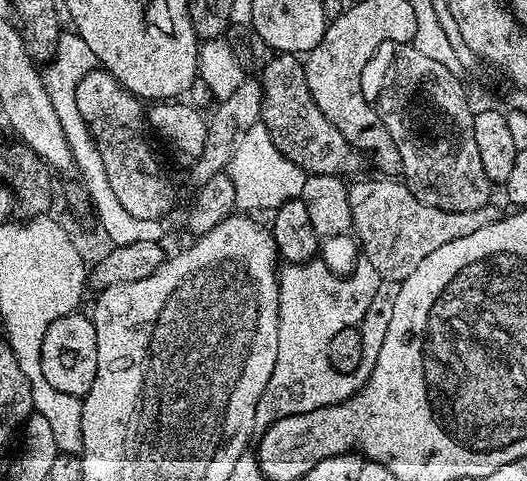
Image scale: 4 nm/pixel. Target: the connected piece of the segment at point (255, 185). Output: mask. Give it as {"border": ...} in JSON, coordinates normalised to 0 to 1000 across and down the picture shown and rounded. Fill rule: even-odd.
{"border":[[[490,252],[474,270],[457,281],[442,312],[442,324],[435,335],[429,360],[444,383],[448,432],[459,441],[482,441],[474,437],[505,435],[509,435],[507,439],[522,437],[546,416],[571,412],[577,383],[584,368],[579,353],[556,341],[524,308],[524,299],[516,297],[516,287],[509,279],[507,262],[495,252]]]}

